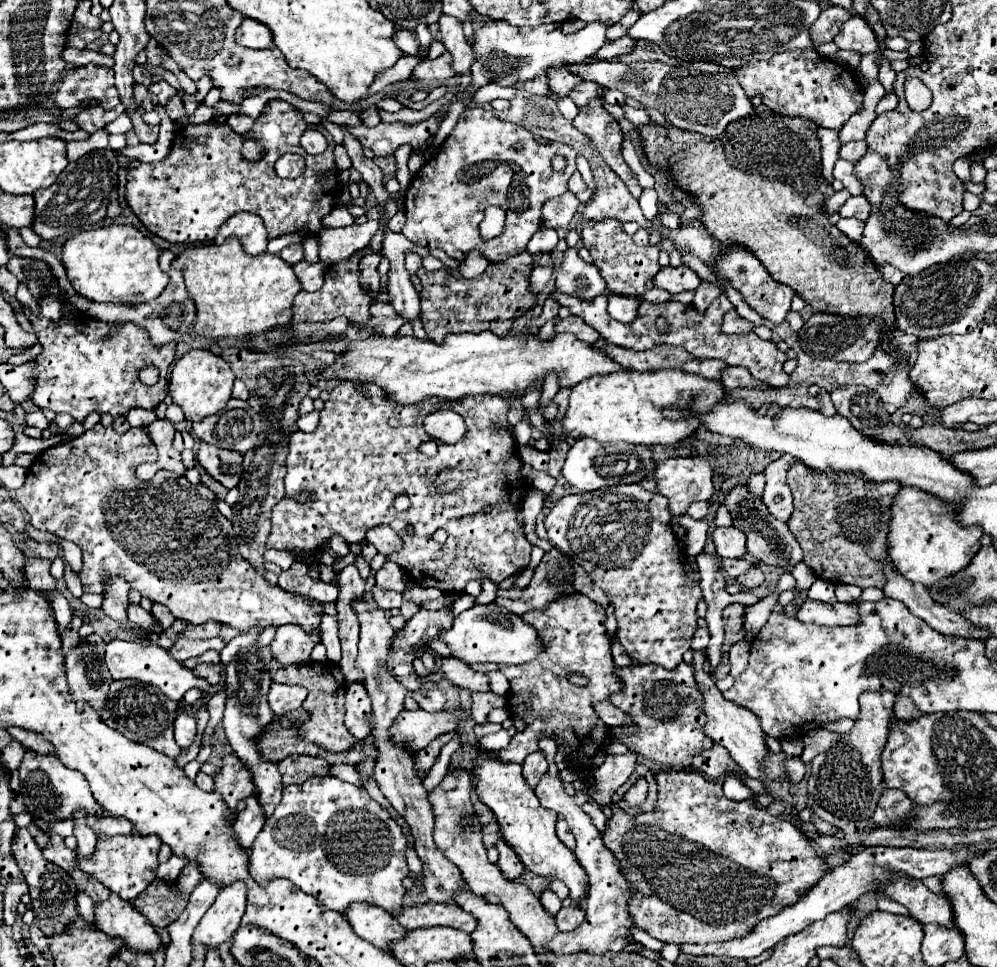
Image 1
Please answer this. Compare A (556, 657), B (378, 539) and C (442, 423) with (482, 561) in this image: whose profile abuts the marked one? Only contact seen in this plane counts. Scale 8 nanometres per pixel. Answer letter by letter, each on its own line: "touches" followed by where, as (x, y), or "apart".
A: apart
B: touches (393, 529)
C: touches (423, 426)

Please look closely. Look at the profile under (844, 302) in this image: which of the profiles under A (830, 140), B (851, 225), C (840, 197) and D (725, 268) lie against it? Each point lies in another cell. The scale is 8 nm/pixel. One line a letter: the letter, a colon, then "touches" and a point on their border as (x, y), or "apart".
A: touches (820, 156)
B: touches (846, 235)
C: touches (824, 202)
D: touches (763, 266)

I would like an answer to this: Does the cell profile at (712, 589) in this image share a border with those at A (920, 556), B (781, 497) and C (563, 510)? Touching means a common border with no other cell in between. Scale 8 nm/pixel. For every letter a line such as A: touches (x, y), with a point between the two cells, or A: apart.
A: apart
B: apart
C: touches (701, 589)

